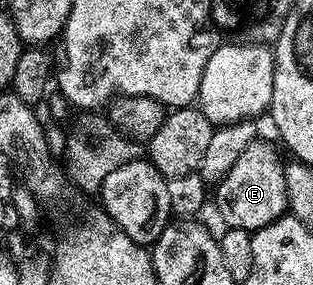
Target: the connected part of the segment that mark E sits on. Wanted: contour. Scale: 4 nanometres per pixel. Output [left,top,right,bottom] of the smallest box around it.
[213,139,288,231]

